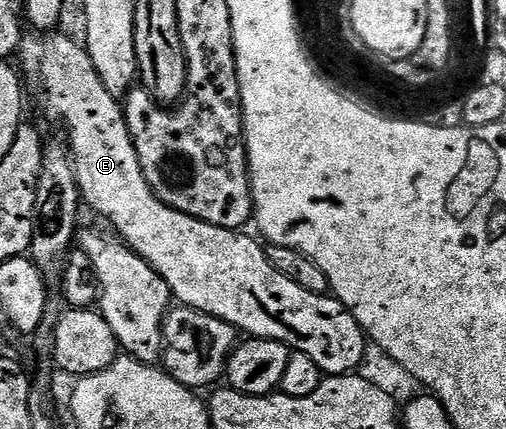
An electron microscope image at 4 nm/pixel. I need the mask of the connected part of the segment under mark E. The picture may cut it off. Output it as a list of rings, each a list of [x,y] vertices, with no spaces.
[[[32,34],[27,35],[23,39],[20,49],[20,57],[22,56],[21,71],[27,72],[30,75],[32,83],[38,87],[38,92],[42,95],[42,108],[55,120],[56,123],[62,124],[65,139],[70,146],[70,157],[74,159],[74,169],[76,170],[76,182],[82,191],[82,199],[85,207],[90,208],[94,212],[99,212],[108,223],[109,227],[132,249],[136,254],[140,254],[140,258],[144,258],[144,262],[148,262],[160,274],[160,278],[164,278],[164,282],[168,282],[170,287],[170,295],[179,305],[194,308],[197,312],[203,312],[209,316],[220,318],[224,322],[228,322],[232,327],[237,328],[239,333],[245,334],[250,338],[259,340],[275,340],[281,344],[285,344],[287,348],[295,352],[303,352],[308,354],[308,358],[312,358],[312,362],[316,362],[316,366],[320,366],[320,370],[326,376],[348,376],[359,371],[358,368],[362,364],[362,359],[366,356],[366,348],[368,349],[368,337],[362,328],[356,322],[356,318],[352,318],[350,311],[334,299],[333,295],[327,294],[312,294],[312,290],[304,290],[304,286],[296,286],[296,282],[292,282],[288,278],[284,278],[284,274],[280,274],[280,270],[276,270],[272,266],[272,262],[266,257],[266,248],[263,247],[257,239],[253,240],[250,236],[245,236],[247,233],[242,230],[232,228],[221,228],[220,226],[212,226],[203,220],[192,218],[188,214],[180,214],[180,210],[172,210],[164,202],[160,202],[160,198],[156,198],[156,194],[152,190],[152,186],[148,186],[148,178],[144,178],[144,170],[140,166],[140,158],[136,154],[136,146],[132,142],[132,138],[128,134],[128,126],[126,125],[126,113],[123,105],[120,103],[119,97],[114,96],[108,90],[108,86],[104,86],[104,82],[100,82],[100,74],[96,74],[96,66],[92,66],[92,58],[87,54],[85,47],[81,43],[78,44],[70,36],[54,36],[58,34]]]

